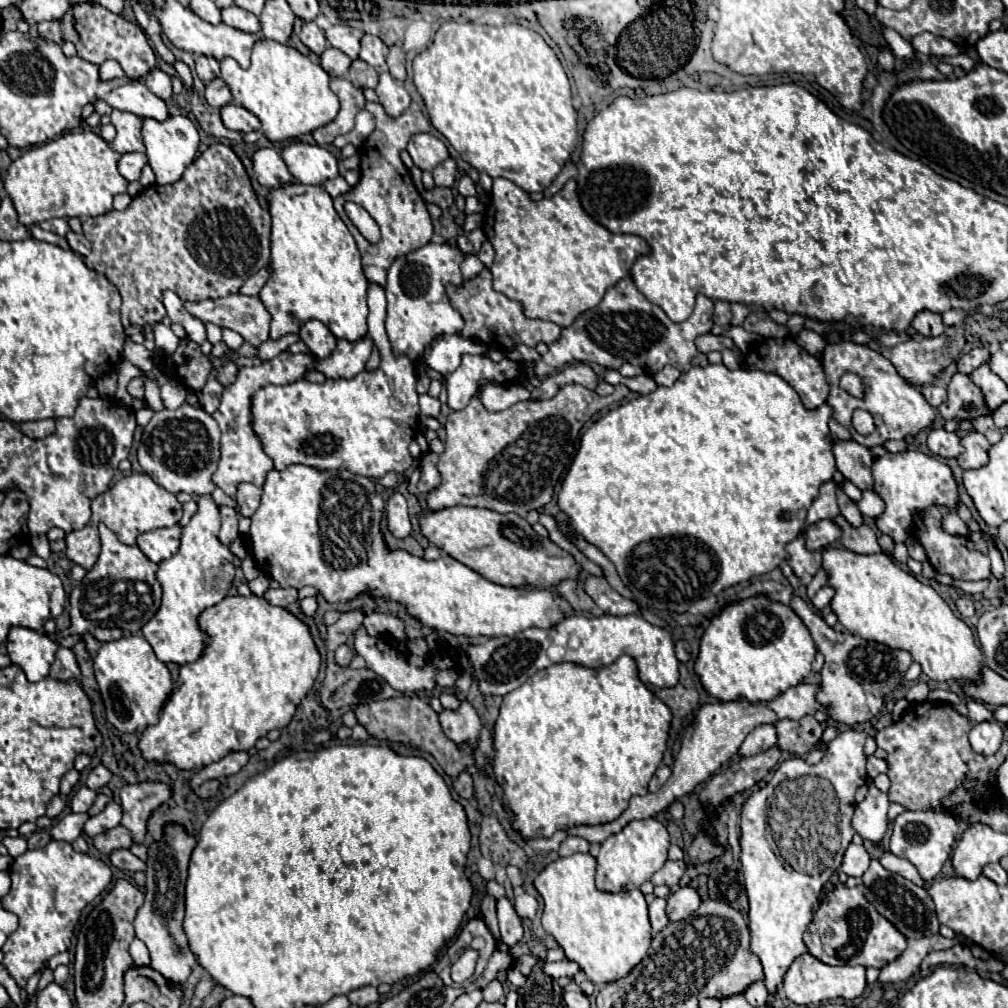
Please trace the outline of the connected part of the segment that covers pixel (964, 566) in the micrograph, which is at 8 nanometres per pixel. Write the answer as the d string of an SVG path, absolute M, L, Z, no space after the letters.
M933 506L927 510L927 514L923 516L923 520L919 520L913 526L913 534L921 540L921 544L927 550L927 558L931 562L931 566L937 572L945 572L951 574L953 578L959 580L987 580L991 576L991 566L989 566L989 556L983 554L981 550L975 548L975 544L965 538L965 536L951 536L947 532L943 532L941 528L941 518L947 514L947 510L943 510L941 506Z

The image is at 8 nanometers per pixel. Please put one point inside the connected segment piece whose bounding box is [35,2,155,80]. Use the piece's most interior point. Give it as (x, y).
(99, 35)

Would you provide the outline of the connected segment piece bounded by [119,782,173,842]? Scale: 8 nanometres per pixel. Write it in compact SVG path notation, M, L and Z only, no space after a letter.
M163 782L125 784L119 796L123 808L121 824L133 832L135 842L143 842L151 814L173 796L173 788Z

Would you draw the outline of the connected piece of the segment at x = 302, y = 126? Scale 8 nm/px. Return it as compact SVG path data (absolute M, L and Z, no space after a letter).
M257 42L249 70L243 70L231 58L223 58L219 78L229 86L233 102L259 118L269 142L287 142L313 134L317 128L331 124L339 112L339 100L329 88L329 74L287 44Z

